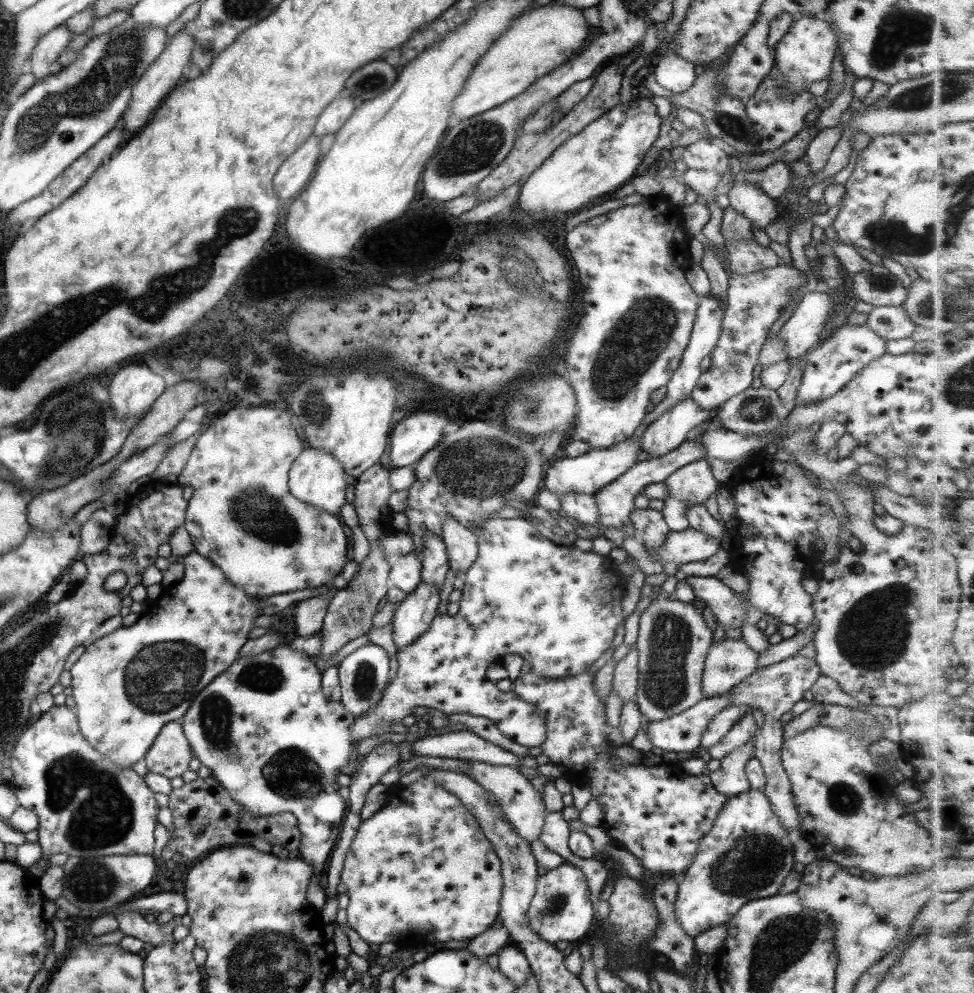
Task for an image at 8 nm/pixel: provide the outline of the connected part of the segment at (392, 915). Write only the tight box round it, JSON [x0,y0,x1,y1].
[340,776,501,947]

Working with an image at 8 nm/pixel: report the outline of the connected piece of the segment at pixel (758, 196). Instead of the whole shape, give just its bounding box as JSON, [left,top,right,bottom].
[726,182,779,229]

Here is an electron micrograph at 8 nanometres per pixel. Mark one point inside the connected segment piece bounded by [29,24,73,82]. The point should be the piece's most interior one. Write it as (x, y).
(48, 47)

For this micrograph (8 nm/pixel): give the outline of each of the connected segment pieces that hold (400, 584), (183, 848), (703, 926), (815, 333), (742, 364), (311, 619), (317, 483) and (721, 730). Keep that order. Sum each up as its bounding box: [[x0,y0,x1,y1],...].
[[388,552,421,594],[168,776,301,860],[674,788,793,938],[780,293,832,359],[690,264,806,412],[293,593,329,637],[288,447,345,516],[698,704,755,748]]

